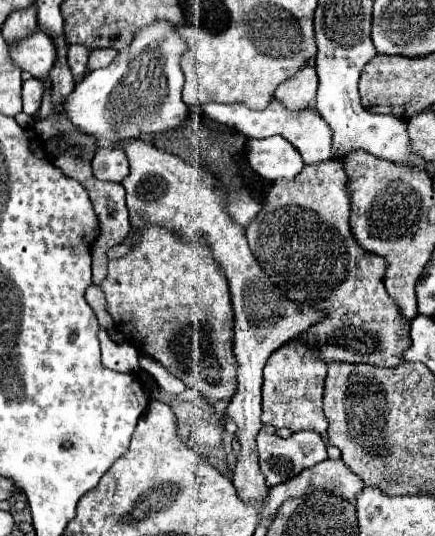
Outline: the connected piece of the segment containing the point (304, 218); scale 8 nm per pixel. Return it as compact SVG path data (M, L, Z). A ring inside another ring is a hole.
M332 159L306 165L294 179L276 180L266 195L260 213L246 227L248 245L264 273L290 301L326 311L322 321L298 335L300 341L318 349L324 363L330 365L340 361L396 367L404 361L402 353L410 347L410 323L400 317L396 303L390 299L382 283L386 275L386 259L362 251L350 231L350 193L346 183L348 175L344 163Z

